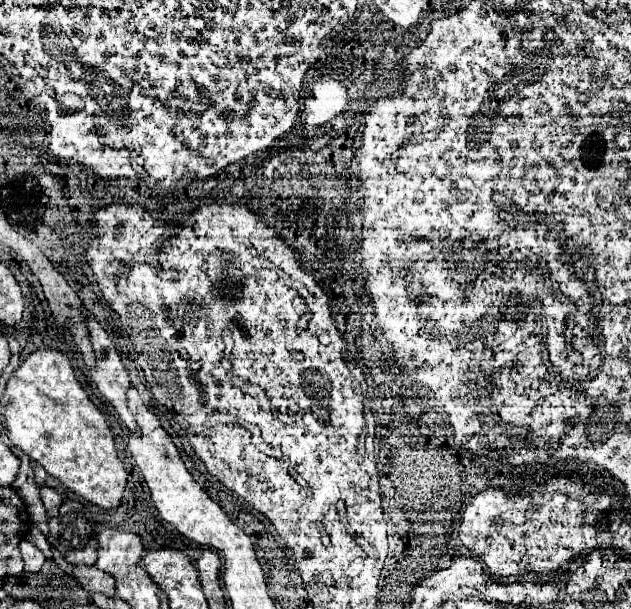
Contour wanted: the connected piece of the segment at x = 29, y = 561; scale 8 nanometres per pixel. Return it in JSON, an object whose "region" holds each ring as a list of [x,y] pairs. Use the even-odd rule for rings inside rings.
{"region":[[[22,540],[20,542],[20,554],[22,554],[22,560],[24,560],[24,570],[26,572],[38,572],[46,560],[46,556],[34,548],[28,540]]]}

